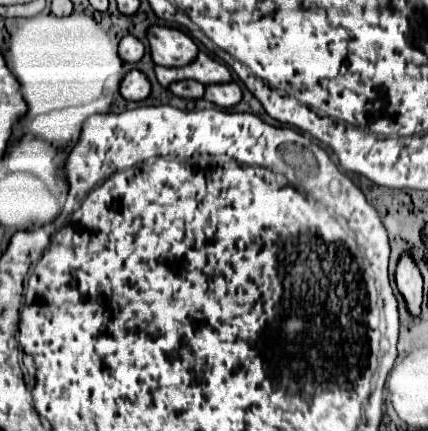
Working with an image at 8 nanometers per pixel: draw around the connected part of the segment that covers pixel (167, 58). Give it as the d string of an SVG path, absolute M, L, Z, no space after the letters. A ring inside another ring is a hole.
M150 26L148 28L150 56L160 66L184 66L196 58L196 42L178 28Z

